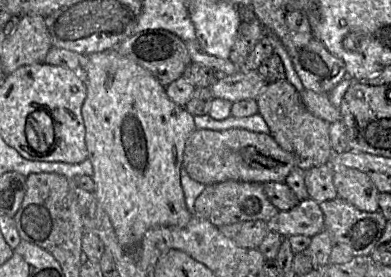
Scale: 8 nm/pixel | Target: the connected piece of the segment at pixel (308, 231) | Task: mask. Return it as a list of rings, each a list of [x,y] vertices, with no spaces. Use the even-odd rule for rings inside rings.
[[[308,198],[288,211],[279,211],[273,229],[283,237],[304,235],[312,238],[324,230],[324,215],[319,203]]]

